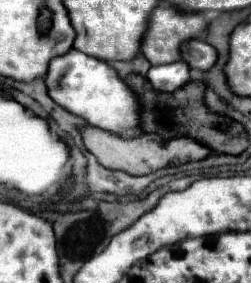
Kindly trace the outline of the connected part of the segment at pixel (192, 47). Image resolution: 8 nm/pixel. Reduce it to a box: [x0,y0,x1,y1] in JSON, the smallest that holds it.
[182,40,218,72]

